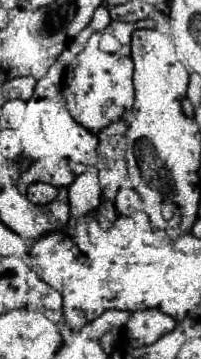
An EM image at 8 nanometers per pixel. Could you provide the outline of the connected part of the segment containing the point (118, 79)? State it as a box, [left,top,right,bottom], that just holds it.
[63,20,153,132]

